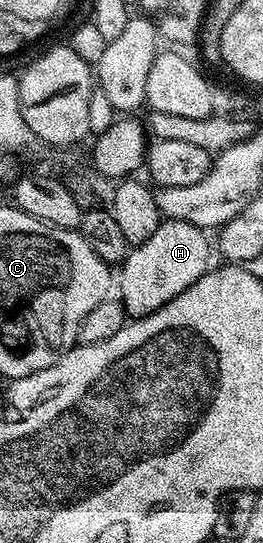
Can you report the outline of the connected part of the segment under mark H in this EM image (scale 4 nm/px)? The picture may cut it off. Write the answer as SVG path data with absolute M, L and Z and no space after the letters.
M165 219L147 241L130 250L119 267L120 292L117 293L130 318L141 318L159 310L210 270L211 247L206 235L202 228L190 222Z

